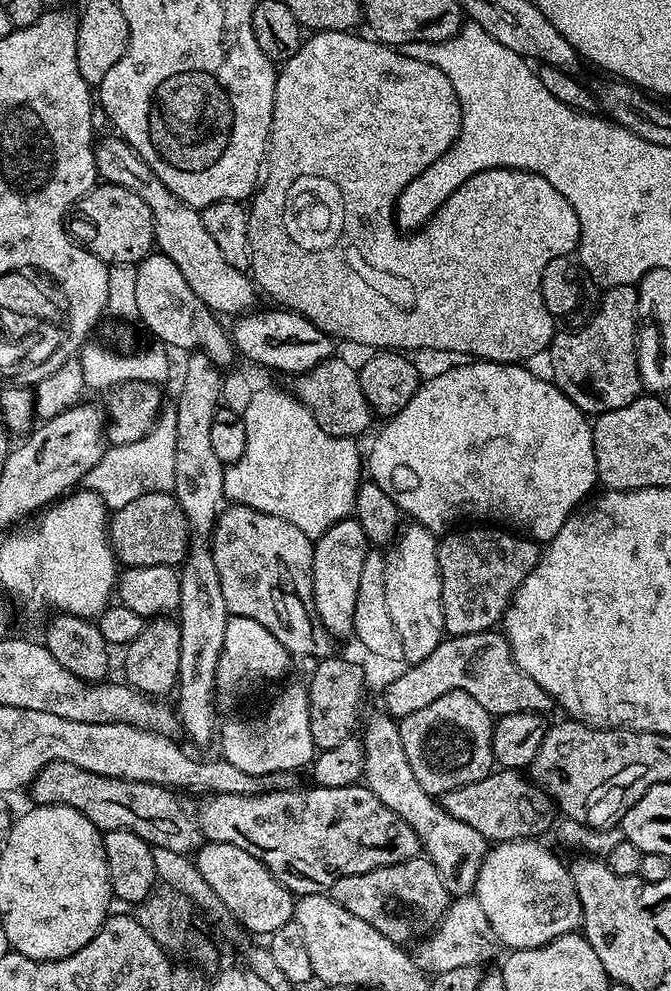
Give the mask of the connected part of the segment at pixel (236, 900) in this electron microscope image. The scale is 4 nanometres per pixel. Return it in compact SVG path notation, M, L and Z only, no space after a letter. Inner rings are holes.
M201 843L194 853L197 870L205 878L207 885L218 894L227 909L243 926L248 934L277 932L290 923L294 916L294 896L276 881L276 876L258 858L238 850L229 844Z

